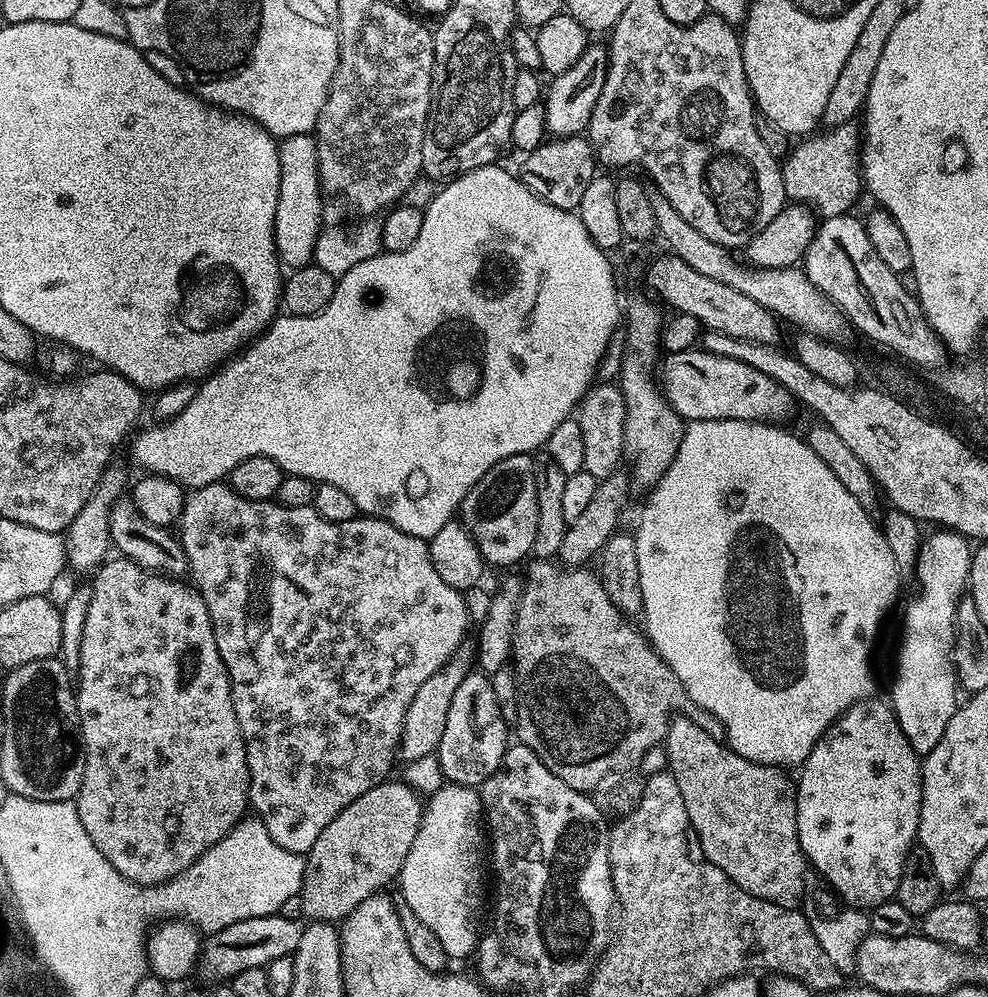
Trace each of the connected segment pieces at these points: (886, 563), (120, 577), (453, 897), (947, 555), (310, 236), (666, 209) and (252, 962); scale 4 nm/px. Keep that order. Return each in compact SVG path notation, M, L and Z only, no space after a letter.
M693 420L693 421L691 421L691 423L689 423L689 424L688 424L688 425L687 425L687 427L685 427L685 430L684 430L684 437L683 437L683 438L682 438L682 442L681 442L681 443L680 443L680 445L679 445L679 446L678 446L678 454L677 454L677 455L676 455L676 457L675 457L675 458L674 458L674 462L673 462L673 463L672 463L672 464L671 464L671 465L670 465L670 467L668 467L668 469L667 469L667 470L666 470L666 474L665 474L665 475L664 475L664 476L663 476L663 478L661 478L661 479L660 479L660 481L658 481L658 482L657 482L657 483L656 483L656 486L655 486L655 488L653 488L653 489L651 489L651 491L649 491L649 492L648 492L648 493L647 493L647 496L648 496L648 505L646 505L646 506L645 506L645 508L644 508L644 509L642 509L642 510L641 510L641 512L640 512L640 525L638 525L638 526L637 526L637 528L636 528L636 529L634 529L634 535L635 535L635 537L636 537L636 549L637 549L637 550L638 550L638 578L639 578L639 579L640 579L640 581L641 581L641 582L642 582L642 602L643 602L643 603L644 603L644 610L643 610L643 613L642 613L642 621L643 621L643 620L644 620L644 624L645 624L645 625L644 625L644 624L643 624L643 627L644 627L644 628L645 628L645 629L646 629L646 635L647 635L647 637L648 637L648 639L649 639L649 640L651 640L651 641L652 641L652 646L653 646L653 648L655 648L655 649L656 649L656 651L657 651L657 652L659 652L659 654L660 654L660 657L662 657L662 659L664 659L664 660L665 660L665 662L667 662L667 663L668 663L668 665L669 665L669 666L670 666L670 670L674 670L674 674L675 674L675 675L676 675L676 677L678 677L678 679L680 679L680 681L681 681L681 682L682 682L682 686L683 686L683 687L684 687L684 690L685 690L685 692L687 692L687 693L688 693L688 699L689 699L689 701L691 701L691 703L692 703L692 704L693 704L693 705L694 705L694 704L695 704L695 703L696 703L696 704L697 704L697 706L698 706L698 707L697 707L697 709L700 709L700 710L703 710L703 711L705 711L705 712L709 712L709 714L711 714L711 715L712 715L712 717L714 717L714 719L716 719L716 720L719 720L719 721L720 721L720 725L721 725L721 726L722 726L722 727L724 727L724 736L725 736L725 737L726 737L726 743L727 743L727 745L728 745L728 747L729 747L729 748L731 748L731 749L732 749L732 751L734 751L734 752L736 752L736 753L737 753L737 754L739 754L739 756L741 756L741 757L742 757L742 758L746 758L746 759L747 759L747 760L753 760L753 761L754 761L754 762L758 762L758 763L759 763L759 764L771 764L771 765L773 765L773 766L788 766L788 765L784 765L784 764L796 764L796 765L795 765L795 766L800 766L800 765L803 765L803 762L804 762L804 760L805 760L805 758L807 758L807 757L808 757L808 755L809 755L809 754L810 754L810 750L814 750L814 746L815 746L815 745L816 745L816 744L817 744L817 742L818 742L818 741L819 741L819 740L820 740L820 739L821 739L821 738L822 738L822 734L823 734L823 733L824 733L824 731L826 731L826 730L827 730L827 729L828 729L828 728L829 728L829 726L830 726L830 725L832 725L832 723L834 723L834 722L835 722L835 721L836 721L836 719L837 719L837 718L839 718L839 716L840 716L840 715L841 715L841 714L843 714L843 713L844 713L844 712L845 712L845 711L846 711L846 710L847 710L847 708L853 708L853 706L855 706L855 705L856 705L856 704L857 704L857 703L858 703L858 702L859 702L859 700L867 700L867 699L869 699L869 697L871 697L871 696L872 696L872 695L873 695L873 693L875 693L875 692L872 692L872 691L874 691L874 690L875 690L875 688L876 688L876 680L875 680L875 678L874 678L874 677L872 677L872 647L874 647L874 646L875 646L875 644L876 644L876 635L878 635L878 634L879 634L879 632L880 632L880 623L882 623L882 622L883 622L883 620L884 620L884 615L886 615L886 614L887 614L887 612L888 612L888 611L890 611L890 610L891 610L891 608L892 608L892 603L894 603L894 602L895 602L895 600L896 600L896 595L898 595L898 594L899 594L899 592L900 592L900 575L902 575L902 569L901 569L901 567L900 567L900 565L899 565L899 564L897 564L897 563L896 563L896 559L895 559L895 558L894 558L894 554L893 554L893 553L892 553L892 551L891 551L891 550L890 550L890 546L889 546L889 545L888 545L888 543L887 543L887 542L886 542L886 538L885 538L885 537L884 537L884 534L883 534L883 531L882 531L882 528L881 528L881 525L880 525L880 524L879 524L879 523L877 523L877 521L876 521L876 524L875 524L875 522L874 522L874 521L872 521L872 519L873 519L873 517L872 517L872 516L871 516L871 515L870 515L870 514L869 514L869 513L868 513L868 512L867 512L867 511L866 511L866 510L864 510L864 509L863 509L863 508L862 508L862 506L860 506L860 505L859 505L859 504L858 504L858 501L857 501L857 499L856 499L856 498L854 498L854 497L853 497L853 495L851 495L851 494L850 494L850 491L848 491L848 490L846 490L846 487L845 487L845 486L842 486L842 483L841 483L841 482L838 482L838 477L837 477L837 475L835 475L835 474L834 474L834 473L833 473L833 471L832 471L832 470L830 470L830 468L829 468L829 467L828 467L828 466L826 466L826 463L825 463L825 462L822 462L822 458L820 458L820 457L819 457L819 456L818 456L818 454L816 454L816 453L815 453L815 452L814 452L814 450L813 450L813 449L812 449L812 448L811 448L811 446L809 446L809 445L808 445L808 443L807 443L807 441L806 441L806 440L805 440L805 439L804 439L804 438L801 438L801 437L800 437L800 436L799 436L799 435L798 435L798 437L796 437L796 436L795 436L795 434L794 434L794 433L792 433L792 432L787 432L787 430L786 430L786 429L784 429L784 426L777 426L777 425L776 425L776 424L775 424L775 423L772 423L772 422L753 422L753 421L750 421L750 420Z
M112 558L107 562L100 565L98 571L95 573L94 579L96 581L90 584L92 589L92 601L90 602L90 610L86 610L86 626L82 629L82 650L80 651L80 670L78 673L78 687L75 689L76 693L76 710L78 713L78 735L80 737L80 743L82 745L82 751L84 754L84 777L82 778L82 786L80 787L80 792L74 797L74 803L76 809L78 810L78 818L82 818L82 826L86 826L86 834L90 834L90 842L94 842L94 846L98 846L98 850L102 854L102 858L106 858L106 862L110 862L110 866L114 866L114 870L118 870L118 874L125 876L127 880L132 881L133 884L138 884L141 886L151 886L154 884L164 884L167 880L173 880L175 876L182 875L187 868L201 854L208 851L210 846L214 846L223 836L228 835L241 820L245 819L246 813L249 811L250 805L248 803L248 763L246 762L246 746L244 745L244 739L242 738L242 730L238 726L238 718L234 714L234 702L232 701L232 683L230 678L216 678L216 694L212 694L212 678L204 680L204 688L202 688L202 694L150 694L150 684L148 684L148 668L144 668L144 658L142 654L132 652L132 632L138 630L140 622L144 622L144 608L148 608L150 604L156 604L156 606L150 606L150 608L158 608L158 604L166 606L168 602L174 602L174 600L168 600L168 592L166 590L178 590L174 592L176 596L184 596L186 592L182 590L182 585L185 581L180 578L173 578L170 576L162 576L158 572L147 572L144 568L139 568L138 565L132 560L125 560L123 558Z
M445 783L444 787L427 797L424 806L424 817L420 823L418 834L414 838L414 846L410 846L410 854L406 854L406 862L398 877L400 892L404 895L403 905L414 914L442 942L442 950L453 961L463 956L471 957L480 943L480 911L484 908L484 868L486 872L486 828L482 823L482 805L479 791L466 784Z
M932 530L921 539L920 554L914 565L920 593L904 608L904 637L896 652L896 677L892 680L890 703L902 726L902 734L906 734L921 758L942 742L942 734L946 734L946 726L950 726L950 718L958 707L955 702L958 681L952 661L956 602L966 592L972 553L969 541L960 533Z
M312 134L285 136L279 141L278 147L280 149L278 154L280 181L272 237L276 240L280 263L285 269L305 268L313 263L314 246L318 242L321 228L326 224L324 220L326 197L320 186L316 137Z
M655 186L649 187L648 193L650 194L650 206L654 209L659 239L662 238L668 243L667 251L671 255L682 258L682 262L686 262L686 266L691 266L693 270L698 270L698 274L702 274L706 278L714 278L714 282L722 282L722 286L734 286L734 290L742 290L742 294L746 294L746 298L754 298L754 302L758 302L758 306L762 306L773 316L797 324L797 329L826 341L836 342L840 340L839 336L843 334L844 328L846 329L844 311L825 292L818 290L818 286L814 286L814 282L810 282L810 278L805 274L803 267L758 268L749 266L744 262L739 264L732 257L735 255L724 245L706 238L706 234L701 234L699 230L694 230L694 226L690 226L690 222L686 222L682 218L682 214L678 214L678 210L674 210L674 206L670 206L666 194L659 192Z
M279 913L234 922L205 939L201 949L200 970L208 978L230 980L242 970L267 967L274 958L293 955L302 938L304 927L300 920L282 918Z

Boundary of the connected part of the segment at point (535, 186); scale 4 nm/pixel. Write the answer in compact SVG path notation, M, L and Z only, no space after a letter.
M583 135L579 136L562 136L559 138L549 139L547 142L540 144L537 148L527 153L523 157L524 165L518 169L518 175L524 181L531 192L538 198L542 198L550 206L561 208L567 212L579 209L582 202L582 194L586 191L586 186L590 186L592 179L598 175L598 161L596 153L591 144Z

